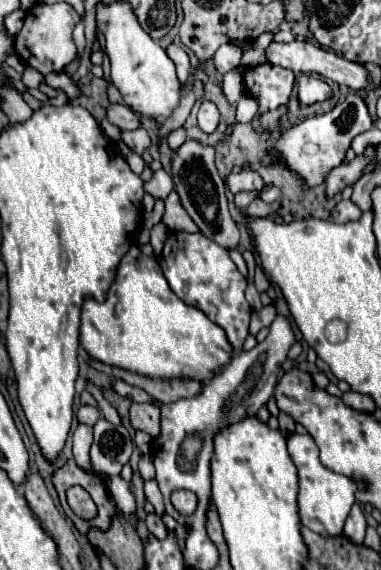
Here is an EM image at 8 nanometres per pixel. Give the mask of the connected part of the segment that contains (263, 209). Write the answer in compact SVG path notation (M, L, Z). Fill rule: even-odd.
M255 198L241 214L245 214L247 218L263 218L263 216L269 216L271 212L275 212L279 208L277 202L273 204L265 204L261 198Z

